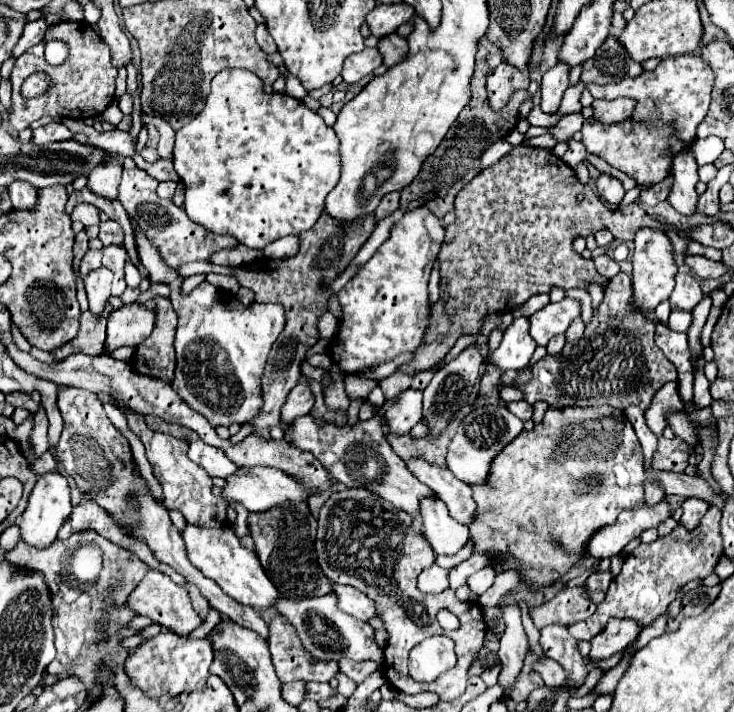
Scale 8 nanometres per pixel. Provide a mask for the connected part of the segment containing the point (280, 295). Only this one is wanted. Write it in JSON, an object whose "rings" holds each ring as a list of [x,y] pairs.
{"rings":[[[323,211],[323,215],[319,217],[319,221],[315,223],[313,229],[309,229],[307,233],[301,233],[301,249],[295,257],[289,257],[289,259],[273,259],[273,261],[265,261],[265,259],[257,259],[249,265],[241,265],[241,267],[235,267],[233,271],[233,277],[239,279],[241,287],[247,287],[255,293],[255,299],[257,301],[263,301],[263,303],[279,303],[285,307],[285,329],[283,333],[279,335],[279,339],[275,341],[271,353],[269,353],[269,359],[267,359],[267,365],[263,369],[263,381],[261,381],[261,393],[263,393],[263,405],[257,413],[257,417],[251,419],[249,425],[255,427],[255,435],[259,435],[263,441],[269,441],[271,435],[269,435],[269,427],[277,425],[279,423],[279,411],[281,411],[281,405],[283,401],[287,399],[289,391],[297,385],[297,379],[301,375],[301,369],[299,369],[299,363],[301,359],[305,357],[305,351],[317,343],[319,339],[319,331],[317,331],[317,317],[321,313],[327,311],[327,299],[331,295],[331,291],[325,291],[323,285],[325,281],[333,281],[339,273],[345,271],[345,267],[351,263],[351,259],[357,255],[357,251],[361,249],[361,245],[369,239],[369,235],[373,233],[377,225],[377,219],[375,215],[371,217],[361,217],[359,221],[353,221],[353,223],[347,223],[347,221],[335,221],[327,211]]]}

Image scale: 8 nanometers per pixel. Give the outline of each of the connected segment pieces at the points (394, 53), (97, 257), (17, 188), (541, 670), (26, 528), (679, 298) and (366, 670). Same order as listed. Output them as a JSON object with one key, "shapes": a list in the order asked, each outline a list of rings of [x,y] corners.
{"shapes":[[[[391,33],[391,35],[383,37],[383,39],[379,39],[377,49],[383,55],[383,65],[391,67],[391,65],[399,63],[405,57],[405,53],[407,53],[407,39],[399,37],[397,33]]],[[[101,249],[99,251],[87,251],[87,255],[81,261],[81,277],[85,277],[91,269],[101,267],[101,257],[103,257]]],[[[15,181],[7,187],[13,209],[35,209],[37,201],[39,201],[39,191],[33,185],[27,185],[23,181]]],[[[545,657],[545,659],[539,659],[539,661],[533,665],[533,671],[537,671],[537,673],[543,677],[545,685],[551,687],[551,689],[563,687],[563,685],[567,683],[567,671],[565,671],[559,663],[555,663],[555,661],[547,659],[547,657]]],[[[49,471],[43,473],[29,497],[29,505],[23,513],[23,521],[21,521],[21,539],[27,541],[33,547],[47,547],[51,541],[55,541],[57,531],[61,527],[61,523],[71,515],[71,495],[69,495],[69,483],[67,477],[61,475],[59,471]]],[[[677,273],[675,275],[675,289],[669,297],[671,309],[683,309],[683,311],[691,311],[699,301],[701,301],[703,293],[699,287],[699,281],[687,273]]],[[[347,657],[339,661],[339,671],[345,673],[355,683],[363,683],[371,673],[375,673],[375,669],[379,669],[379,665],[375,665],[373,661],[351,661]]]]}

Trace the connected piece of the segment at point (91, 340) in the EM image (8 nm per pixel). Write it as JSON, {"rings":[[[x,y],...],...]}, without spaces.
{"rings":[[[91,309],[83,311],[81,315],[81,329],[75,339],[71,339],[63,349],[51,353],[55,359],[65,359],[71,353],[85,353],[85,355],[101,355],[105,341],[105,317],[95,317]]]}

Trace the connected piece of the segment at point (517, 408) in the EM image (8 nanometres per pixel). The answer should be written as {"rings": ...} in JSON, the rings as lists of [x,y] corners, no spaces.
{"rings":[[[515,401],[515,403],[509,403],[507,409],[517,415],[521,421],[529,421],[531,415],[533,415],[533,407],[527,403],[527,401]]]}

